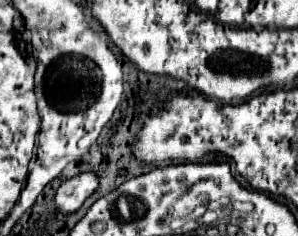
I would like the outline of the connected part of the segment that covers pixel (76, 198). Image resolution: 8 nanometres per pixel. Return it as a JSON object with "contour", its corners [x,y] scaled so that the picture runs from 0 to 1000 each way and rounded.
{"contour":[[[268,733],[242,758],[208,767],[181,826],[181,877],[208,911],[235,911],[275,877],[275,860],[329,801],[329,742],[322,733]]]}

